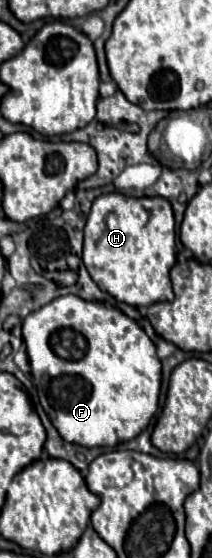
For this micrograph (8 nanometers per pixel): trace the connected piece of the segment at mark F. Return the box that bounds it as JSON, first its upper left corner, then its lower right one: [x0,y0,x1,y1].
[23,295,161,447]

